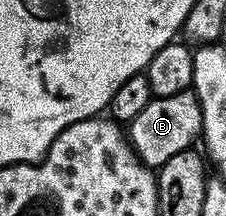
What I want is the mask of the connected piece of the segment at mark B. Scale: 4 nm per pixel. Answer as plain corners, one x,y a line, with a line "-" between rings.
194,91
181,94
169,94
152,98
149,106
129,122
131,148
142,164
152,170
158,170
173,154
181,154
192,147
194,140
200,139
203,130
203,115
199,99

